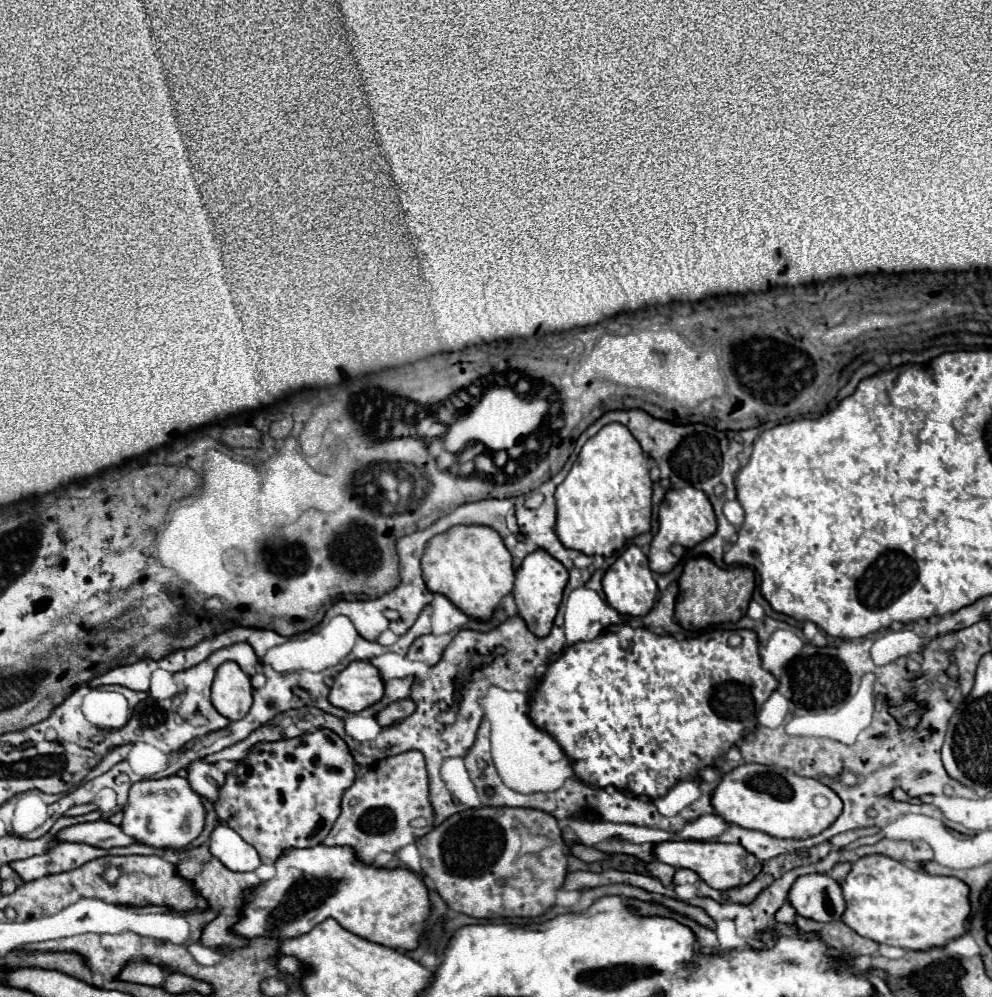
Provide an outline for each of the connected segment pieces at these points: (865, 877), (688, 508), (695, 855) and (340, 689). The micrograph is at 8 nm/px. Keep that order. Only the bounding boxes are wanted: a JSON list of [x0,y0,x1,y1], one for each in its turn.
[[841,854,971,952],[649,486,717,574],[655,842,763,890],[329,662,385,712]]

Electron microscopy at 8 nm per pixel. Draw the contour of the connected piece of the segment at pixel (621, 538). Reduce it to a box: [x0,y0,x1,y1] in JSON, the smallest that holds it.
[555,422,653,558]

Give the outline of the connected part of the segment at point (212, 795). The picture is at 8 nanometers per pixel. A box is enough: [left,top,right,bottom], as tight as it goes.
[187,760,225,802]

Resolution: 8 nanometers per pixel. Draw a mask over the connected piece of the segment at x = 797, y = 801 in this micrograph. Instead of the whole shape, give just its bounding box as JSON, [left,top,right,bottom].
[711,764,843,840]

